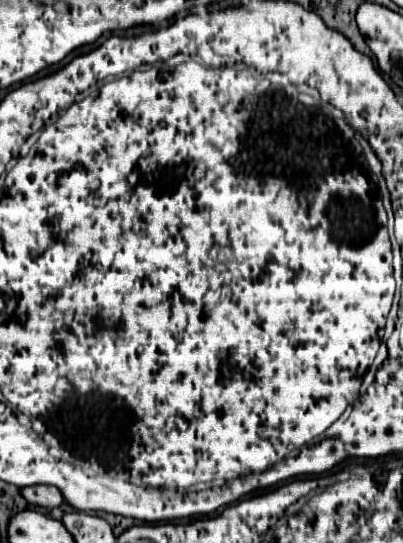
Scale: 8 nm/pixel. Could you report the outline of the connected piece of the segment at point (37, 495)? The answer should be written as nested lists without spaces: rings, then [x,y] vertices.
[[[25,486],[21,488],[21,496],[33,504],[33,506],[43,506],[43,508],[55,508],[63,504],[63,496],[55,486]]]

